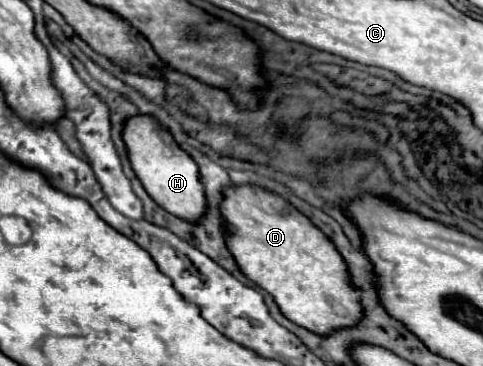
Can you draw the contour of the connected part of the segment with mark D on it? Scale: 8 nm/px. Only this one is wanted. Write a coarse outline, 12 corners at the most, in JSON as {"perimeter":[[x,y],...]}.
{"perimeter":[[230,187],[228,247],[286,319],[358,325],[332,239],[286,199]]}

